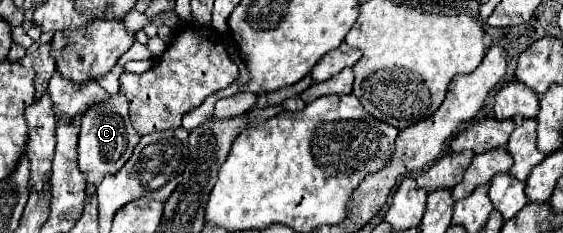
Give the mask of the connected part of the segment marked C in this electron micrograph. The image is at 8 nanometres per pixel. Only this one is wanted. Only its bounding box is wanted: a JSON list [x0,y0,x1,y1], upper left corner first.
[77,93,141,185]

